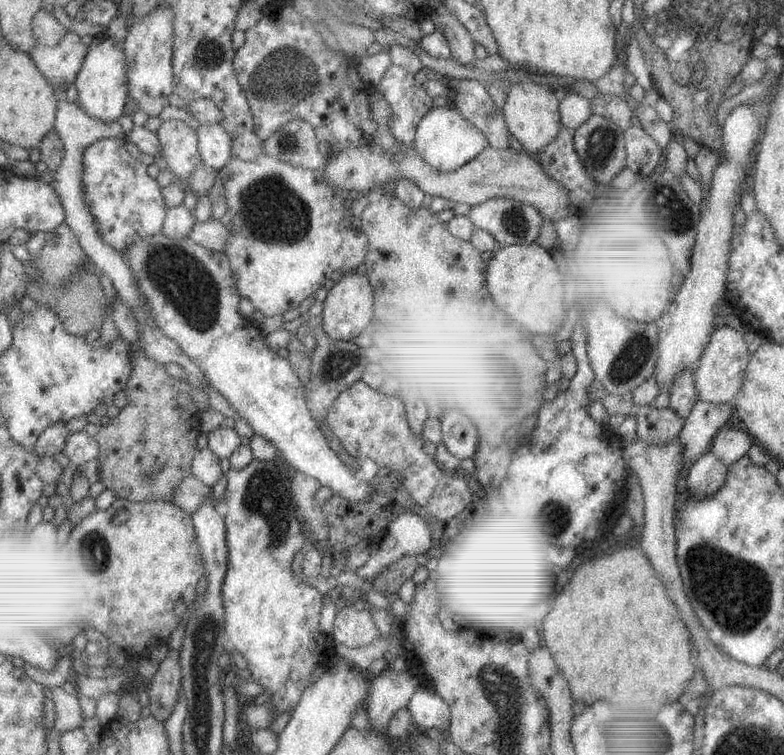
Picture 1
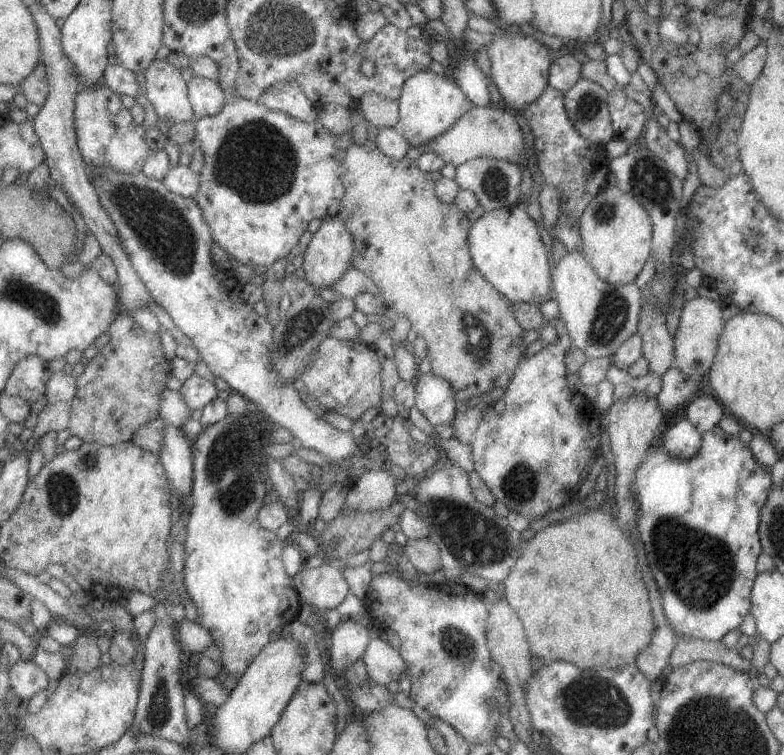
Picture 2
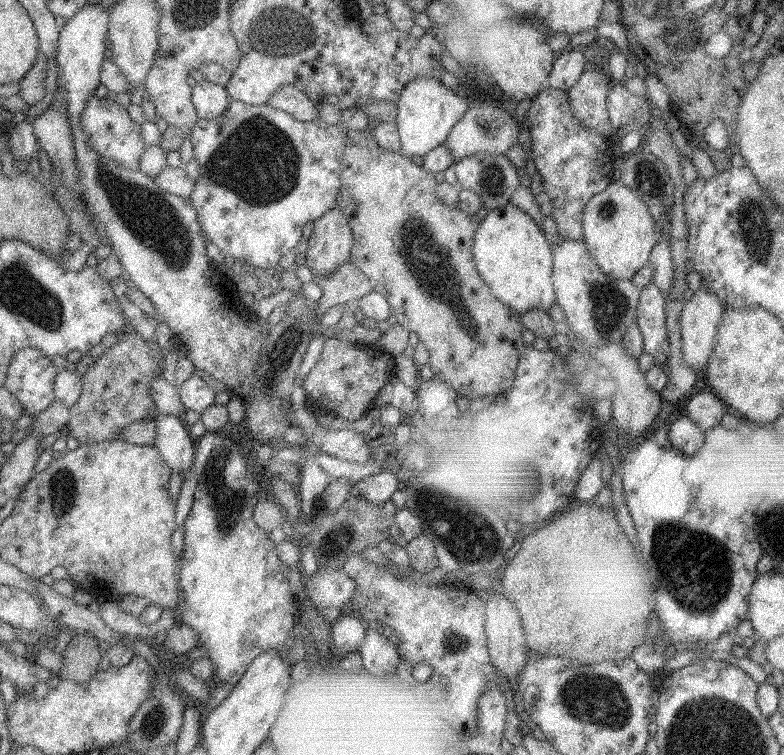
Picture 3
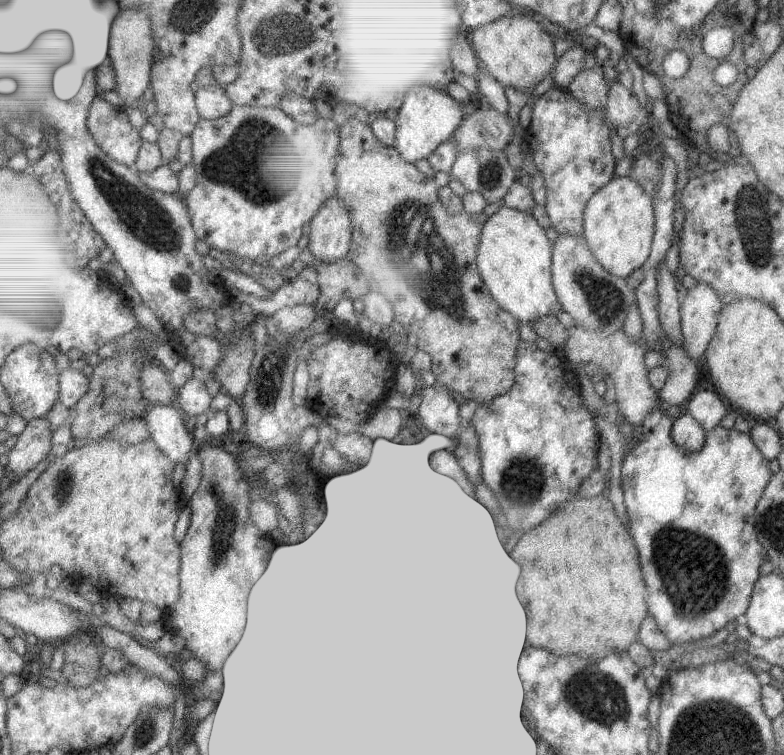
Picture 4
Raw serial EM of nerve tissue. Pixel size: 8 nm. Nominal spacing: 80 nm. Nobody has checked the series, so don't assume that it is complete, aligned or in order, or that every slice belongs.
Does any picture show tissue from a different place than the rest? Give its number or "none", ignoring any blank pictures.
none

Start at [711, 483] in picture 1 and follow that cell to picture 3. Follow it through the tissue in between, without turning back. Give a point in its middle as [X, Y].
[685, 436]

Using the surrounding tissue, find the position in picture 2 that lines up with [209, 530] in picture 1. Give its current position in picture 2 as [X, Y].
[178, 478]

